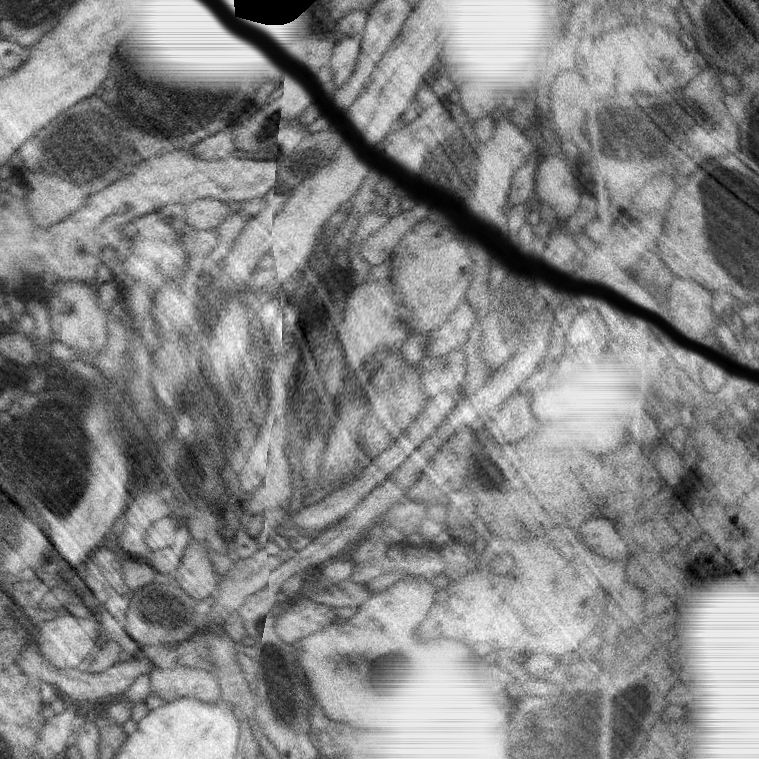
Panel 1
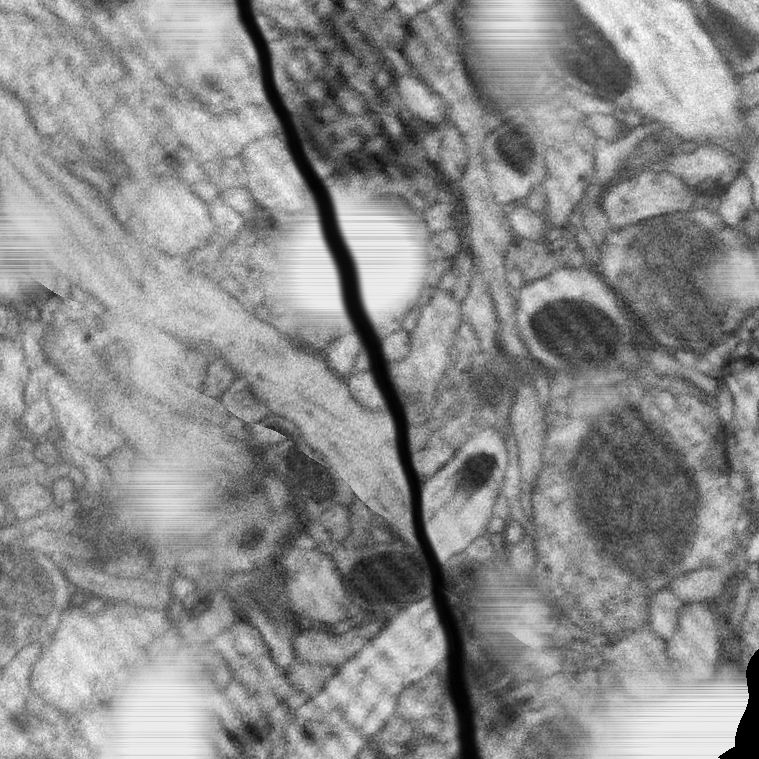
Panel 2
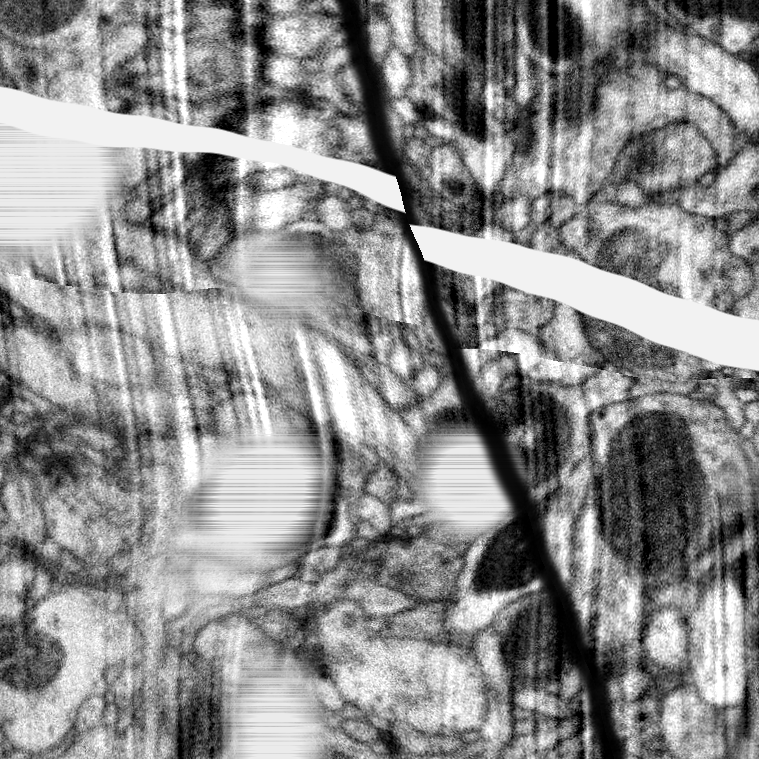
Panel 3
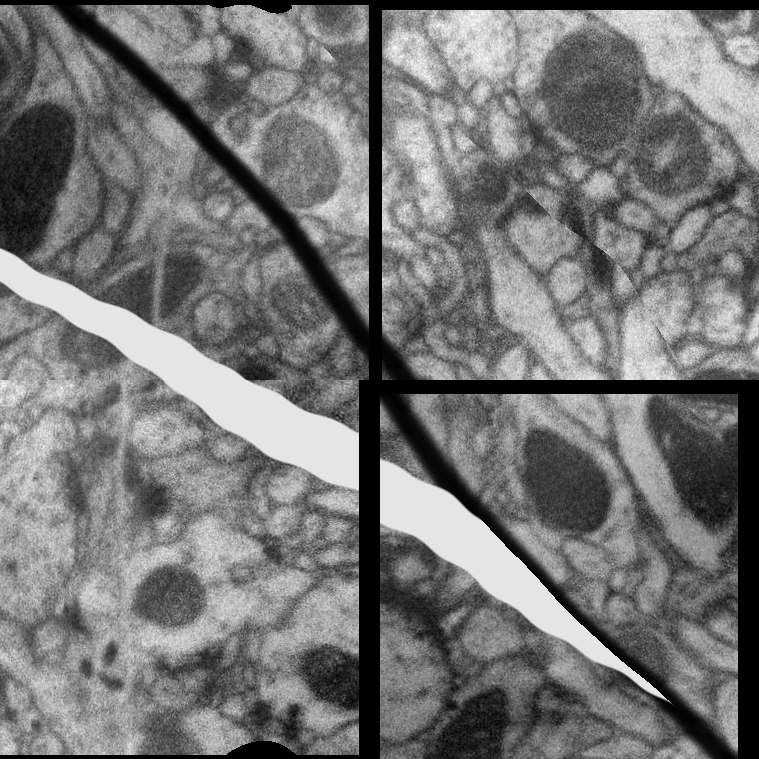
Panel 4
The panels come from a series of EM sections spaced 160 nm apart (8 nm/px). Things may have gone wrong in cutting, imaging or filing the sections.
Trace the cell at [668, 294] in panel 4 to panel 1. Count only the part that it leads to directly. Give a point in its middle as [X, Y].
[75, 320]

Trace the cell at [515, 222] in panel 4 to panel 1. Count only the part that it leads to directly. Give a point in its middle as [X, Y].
[12, 250]

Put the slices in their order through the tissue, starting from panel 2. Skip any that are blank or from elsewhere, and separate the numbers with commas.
2, 3, 1, 4

